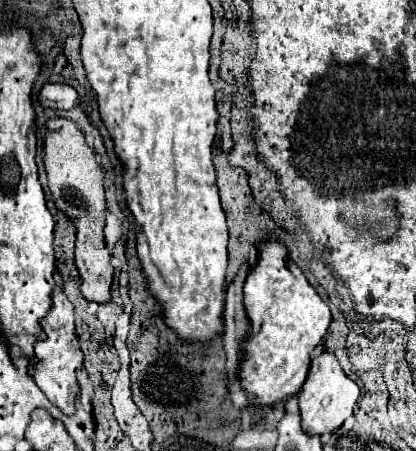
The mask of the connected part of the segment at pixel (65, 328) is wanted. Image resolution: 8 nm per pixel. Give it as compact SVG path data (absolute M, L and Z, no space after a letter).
M63 290L53 292L53 308L47 314L47 318L41 322L45 340L39 340L35 344L35 354L41 358L41 364L33 364L33 378L35 384L43 390L43 394L49 398L51 404L55 404L63 414L75 414L75 400L79 394L79 382L77 382L77 370L83 366L83 352L81 348L73 348L71 340L75 338L75 322L73 322L73 304L67 300Z

